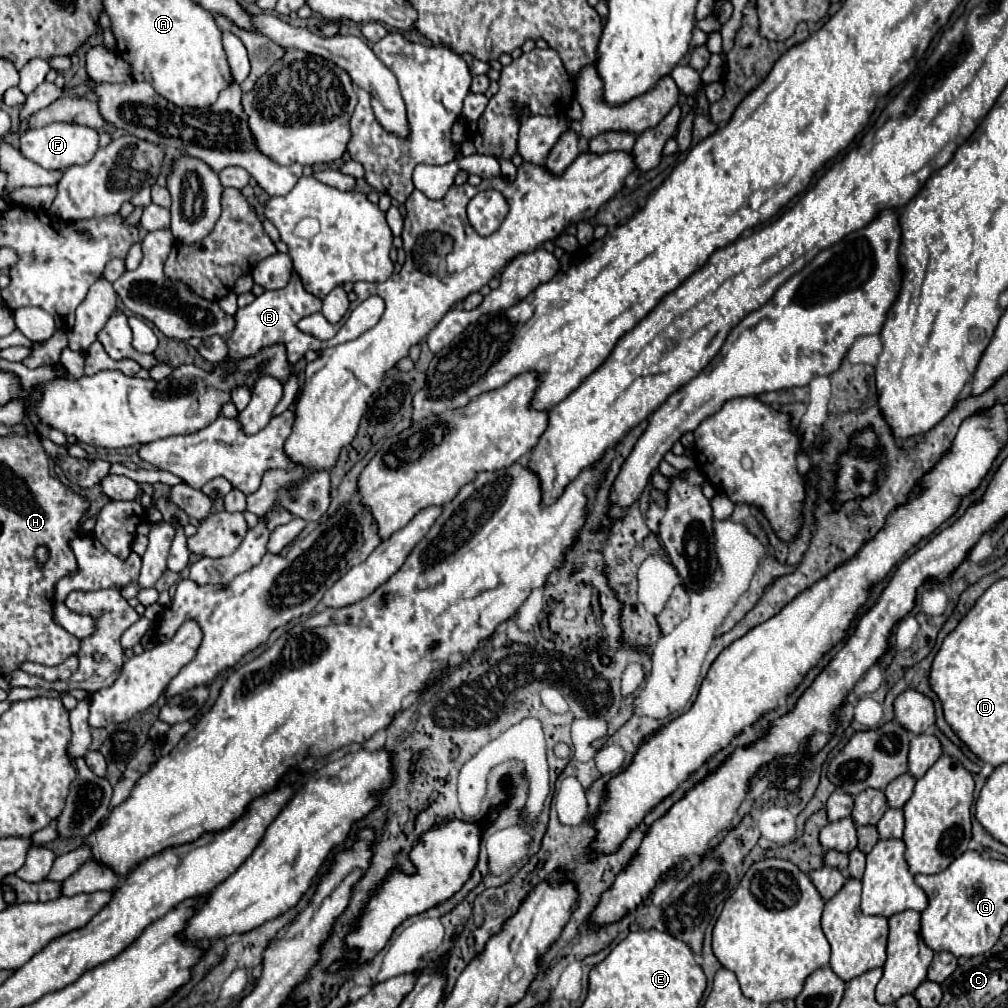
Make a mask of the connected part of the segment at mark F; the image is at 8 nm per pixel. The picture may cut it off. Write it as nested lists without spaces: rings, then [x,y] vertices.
[[[52,123],[40,129],[28,129],[20,139],[20,151],[30,161],[44,169],[64,169],[70,165],[86,165],[98,151],[98,131],[74,125],[74,123]]]

